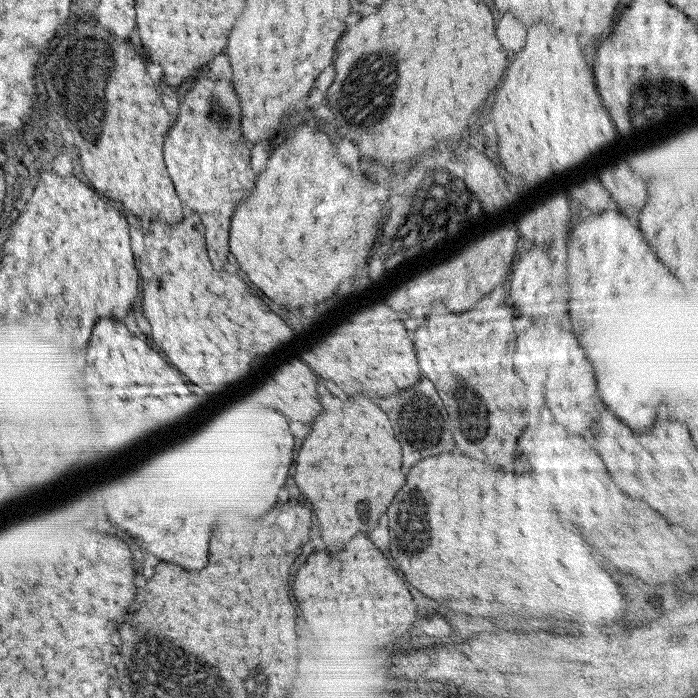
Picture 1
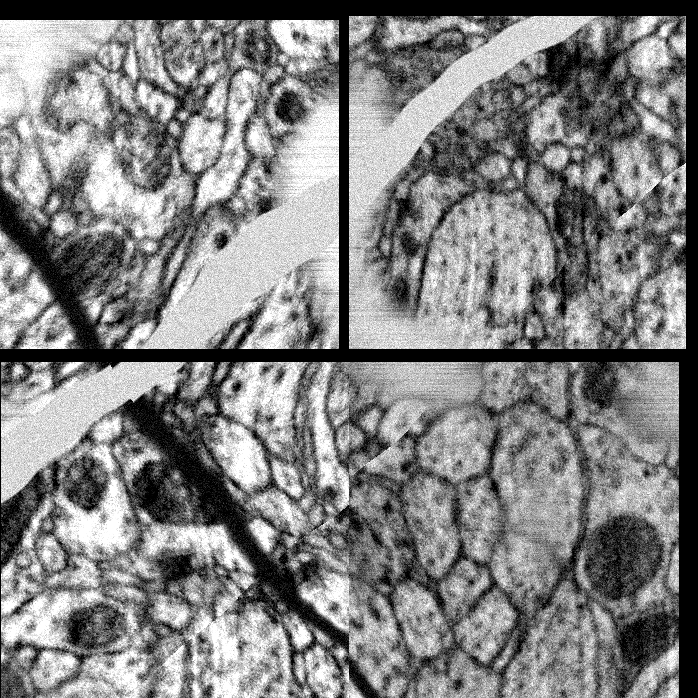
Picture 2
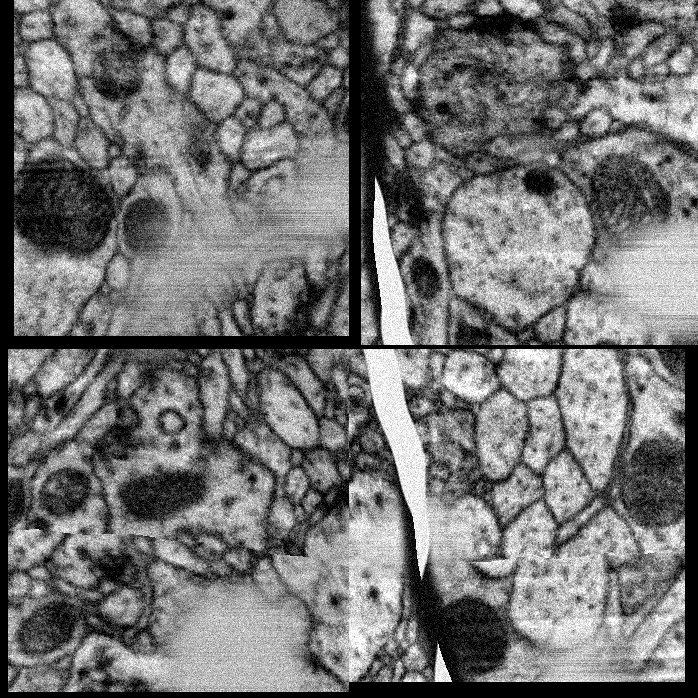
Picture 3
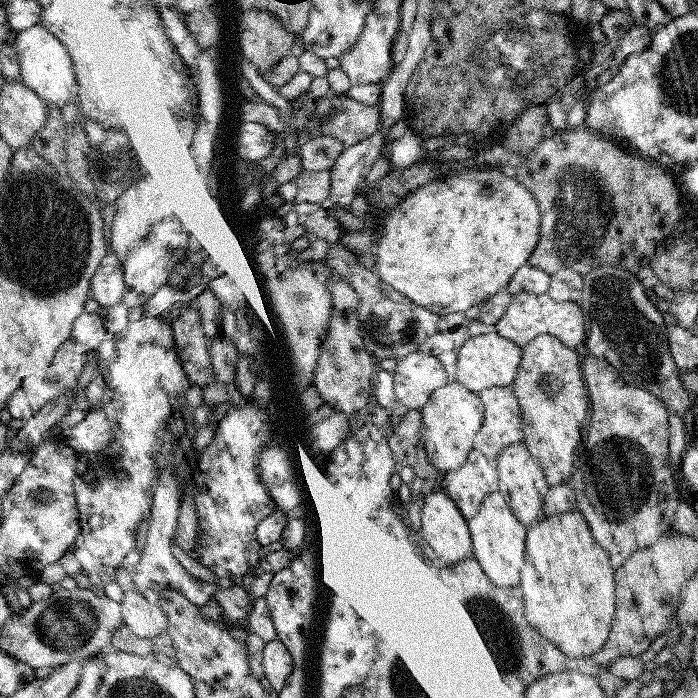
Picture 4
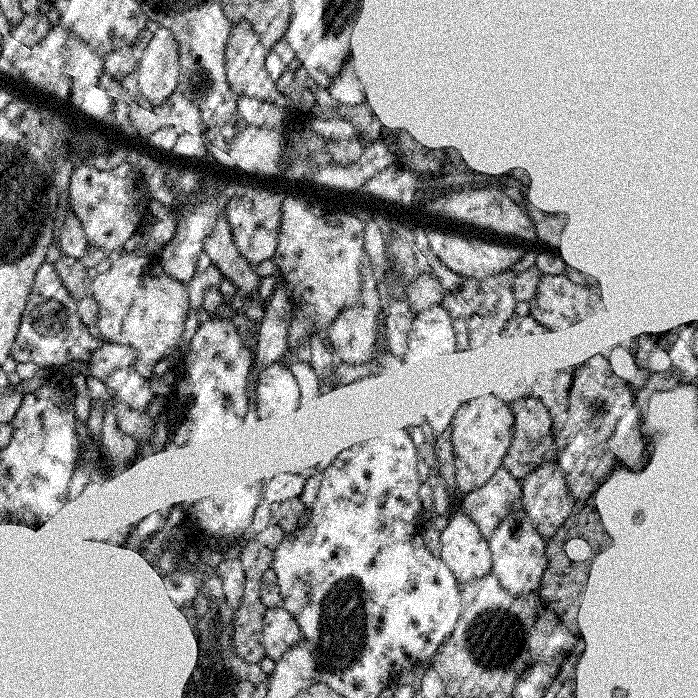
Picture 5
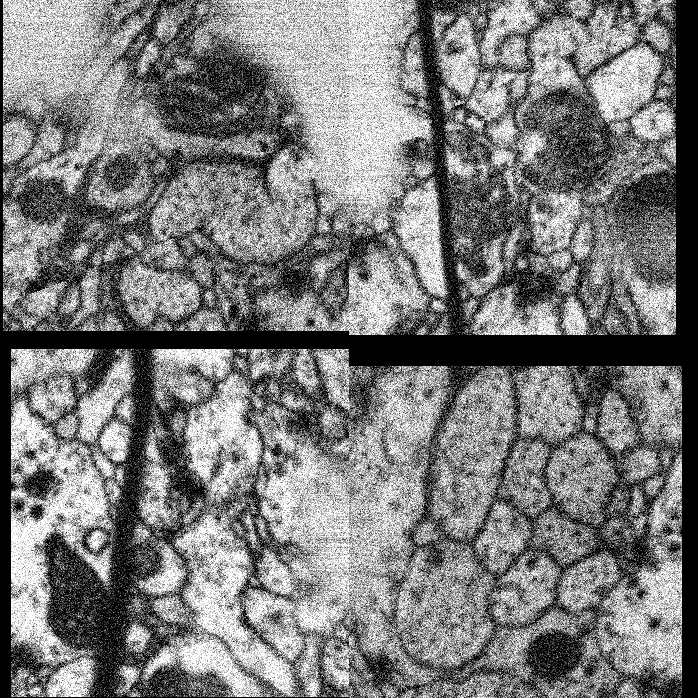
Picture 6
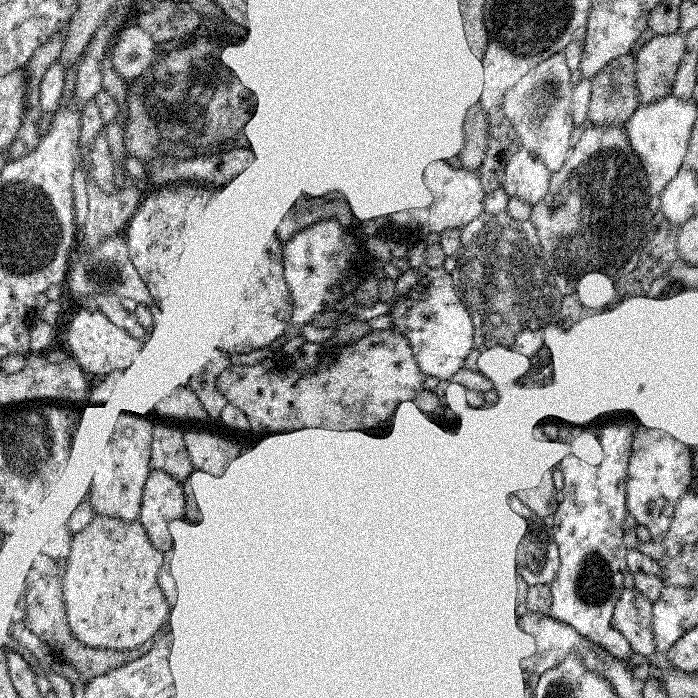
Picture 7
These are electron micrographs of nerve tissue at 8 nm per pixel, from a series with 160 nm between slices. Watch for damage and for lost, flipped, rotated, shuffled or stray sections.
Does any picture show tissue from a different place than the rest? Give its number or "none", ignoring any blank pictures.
1

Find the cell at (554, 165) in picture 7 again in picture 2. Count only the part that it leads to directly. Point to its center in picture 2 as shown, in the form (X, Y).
(145, 30)

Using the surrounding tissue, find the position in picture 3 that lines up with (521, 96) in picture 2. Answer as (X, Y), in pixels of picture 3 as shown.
(557, 68)

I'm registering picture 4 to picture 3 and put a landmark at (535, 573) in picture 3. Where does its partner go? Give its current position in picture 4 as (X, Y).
(540, 579)

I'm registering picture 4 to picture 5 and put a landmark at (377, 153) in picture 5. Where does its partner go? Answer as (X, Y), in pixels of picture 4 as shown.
(394, 128)

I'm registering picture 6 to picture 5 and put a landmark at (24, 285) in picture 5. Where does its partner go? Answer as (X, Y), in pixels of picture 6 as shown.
(635, 296)

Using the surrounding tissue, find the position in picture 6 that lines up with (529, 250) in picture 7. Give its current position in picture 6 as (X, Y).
(493, 163)

